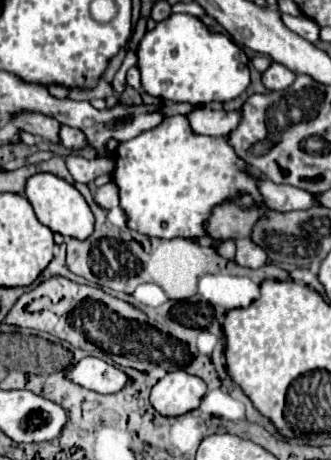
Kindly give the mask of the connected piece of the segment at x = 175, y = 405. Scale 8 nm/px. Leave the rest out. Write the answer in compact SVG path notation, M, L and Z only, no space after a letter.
M174 370L156 382L150 392L150 404L162 416L180 416L198 408L204 394L206 384L200 378Z

